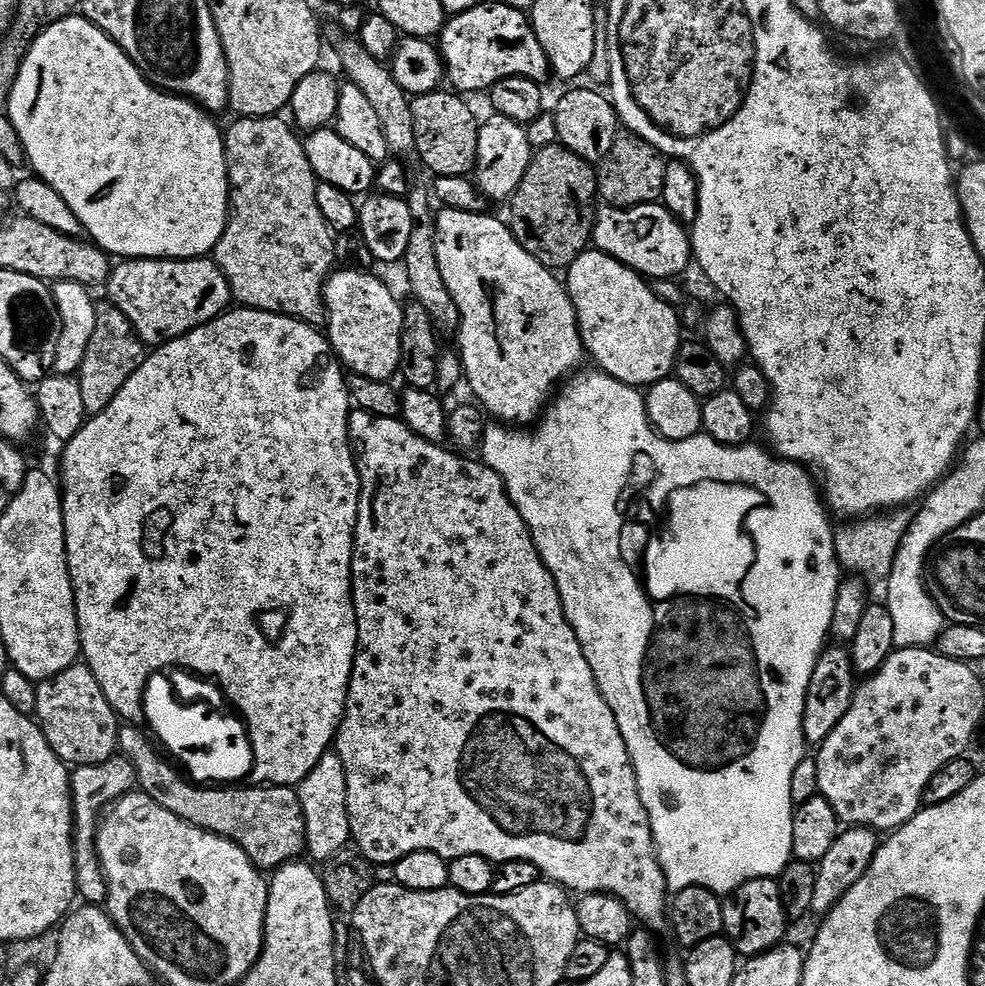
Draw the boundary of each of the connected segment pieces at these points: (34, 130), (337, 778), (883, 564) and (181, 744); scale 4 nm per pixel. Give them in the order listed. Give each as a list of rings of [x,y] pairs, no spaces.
[[[73,14],[64,20],[54,22],[49,28],[41,32],[40,37],[33,40],[32,43],[28,45],[28,52],[24,55],[24,61],[20,64],[16,80],[12,84],[12,93],[8,95],[6,116],[12,120],[14,130],[17,131],[20,144],[24,148],[24,155],[27,163],[30,166],[32,163],[33,170],[31,171],[35,173],[37,177],[52,186],[54,190],[65,199],[65,202],[69,204],[70,210],[80,219],[83,231],[87,233],[99,247],[103,248],[105,252],[111,254],[113,257],[120,256],[116,258],[135,258],[138,260],[195,260],[197,258],[207,257],[209,253],[215,249],[216,243],[222,238],[222,234],[228,225],[228,163],[226,162],[226,154],[224,153],[224,132],[222,128],[219,128],[219,126],[212,121],[215,119],[213,119],[209,113],[205,112],[200,105],[193,103],[192,100],[185,100],[183,96],[173,96],[171,92],[161,92],[159,88],[150,84],[145,76],[140,73],[138,66],[134,66],[132,59],[128,57],[108,35],[102,30],[98,30],[94,27],[84,15]]]
[[[329,750],[318,762],[318,766],[306,774],[304,781],[298,785],[298,791],[306,826],[307,855],[312,855],[313,861],[328,862],[347,849],[352,838],[346,806],[346,770],[342,766],[342,758],[335,751]]]
[[[905,506],[889,511],[887,514],[873,514],[867,518],[857,519],[833,533],[835,556],[841,569],[869,585],[887,581],[894,566],[894,558],[906,530],[914,522],[917,509]]]
[[[165,673],[153,675],[144,692],[144,715],[149,729],[180,760],[193,781],[200,784],[245,781],[253,768],[253,748],[247,728],[239,717],[216,710],[201,703],[184,703],[177,697],[171,677]]]

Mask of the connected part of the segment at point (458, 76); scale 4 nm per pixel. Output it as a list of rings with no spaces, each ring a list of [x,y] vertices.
[[[483,2],[477,8],[453,15],[440,31],[438,49],[441,59],[444,60],[447,83],[449,85],[452,83],[451,87],[460,94],[487,93],[500,80],[515,76],[537,82],[544,82],[544,79],[550,76],[548,55],[542,50],[542,42],[538,42],[529,17],[521,9],[511,8],[503,2],[496,2],[496,4]]]

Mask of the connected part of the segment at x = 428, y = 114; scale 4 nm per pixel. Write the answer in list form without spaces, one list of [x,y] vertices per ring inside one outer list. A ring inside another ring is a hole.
[[[437,90],[412,100],[414,140],[417,157],[426,164],[435,177],[463,178],[476,169],[479,119],[461,95],[453,91]]]

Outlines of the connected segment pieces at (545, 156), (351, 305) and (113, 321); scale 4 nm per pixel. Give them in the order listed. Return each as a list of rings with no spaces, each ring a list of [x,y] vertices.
[[[559,143],[539,149],[533,155],[518,190],[507,205],[509,208],[506,223],[522,250],[526,250],[534,258],[538,258],[538,262],[553,270],[566,270],[586,251],[592,238],[594,209],[598,204],[596,174],[597,169],[593,165],[587,164],[582,158],[578,158],[578,154]]]
[[[348,266],[343,270],[345,272],[340,272],[341,270],[333,271],[332,275],[329,276],[328,280],[324,284],[324,310],[326,313],[326,335],[328,338],[328,343],[332,346],[332,351],[336,354],[336,359],[340,361],[341,365],[349,373],[361,376],[362,378],[391,381],[400,370],[400,355],[402,354],[402,334],[403,334],[403,320],[404,320],[404,307],[403,303],[396,301],[396,296],[379,280],[376,276],[371,276],[368,272],[355,272],[357,270],[355,267]]]
[[[100,302],[96,305],[96,312],[94,336],[90,338],[78,373],[82,399],[89,417],[102,414],[102,410],[106,410],[110,402],[114,402],[118,390],[126,386],[126,382],[138,371],[146,355],[146,345],[141,342],[122,310],[118,310],[110,302]]]

